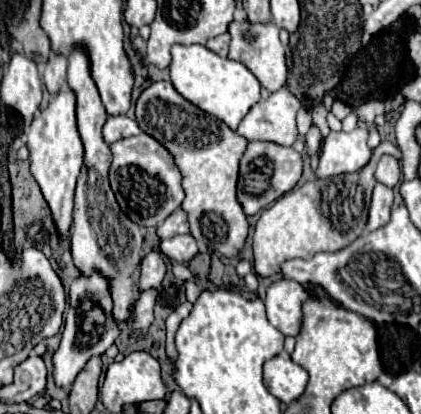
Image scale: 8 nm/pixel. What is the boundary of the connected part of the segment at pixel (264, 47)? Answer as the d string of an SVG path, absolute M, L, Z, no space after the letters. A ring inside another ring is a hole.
M232 21L232 25L228 27L230 35L232 35L232 43L230 43L230 59L244 63L252 75L260 81L260 85L264 89L268 89L270 93L278 91L280 87L286 85L286 75L288 75L288 67L286 67L286 53L284 47L278 39L278 27L268 23L268 25L252 25L248 21L244 23L236 23Z

